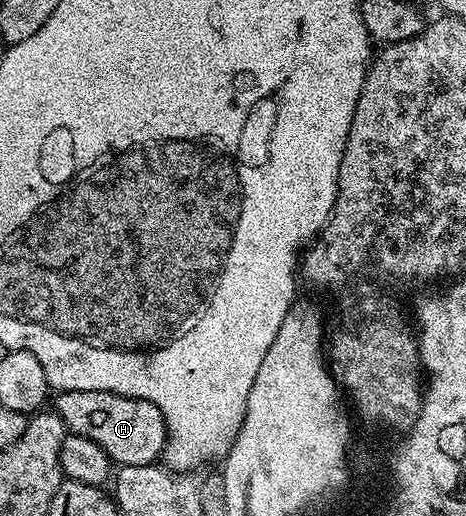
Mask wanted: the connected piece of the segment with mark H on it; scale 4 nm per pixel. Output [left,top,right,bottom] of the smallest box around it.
[52,391,166,466]

